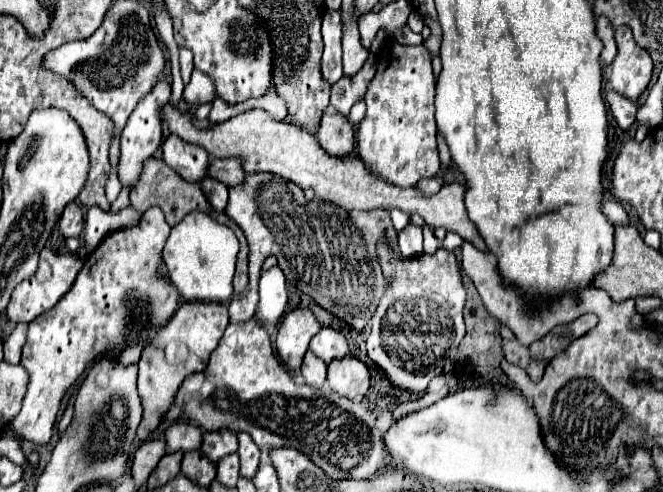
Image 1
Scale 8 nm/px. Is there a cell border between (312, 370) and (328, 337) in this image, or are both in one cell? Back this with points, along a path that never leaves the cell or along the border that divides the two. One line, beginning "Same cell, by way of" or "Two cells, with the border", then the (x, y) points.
Two cells, with the border (309, 350), (313, 352), (315, 356), (321, 358), (321, 360), (323, 360), (323, 362), (325, 362), (325, 364), (327, 365)

